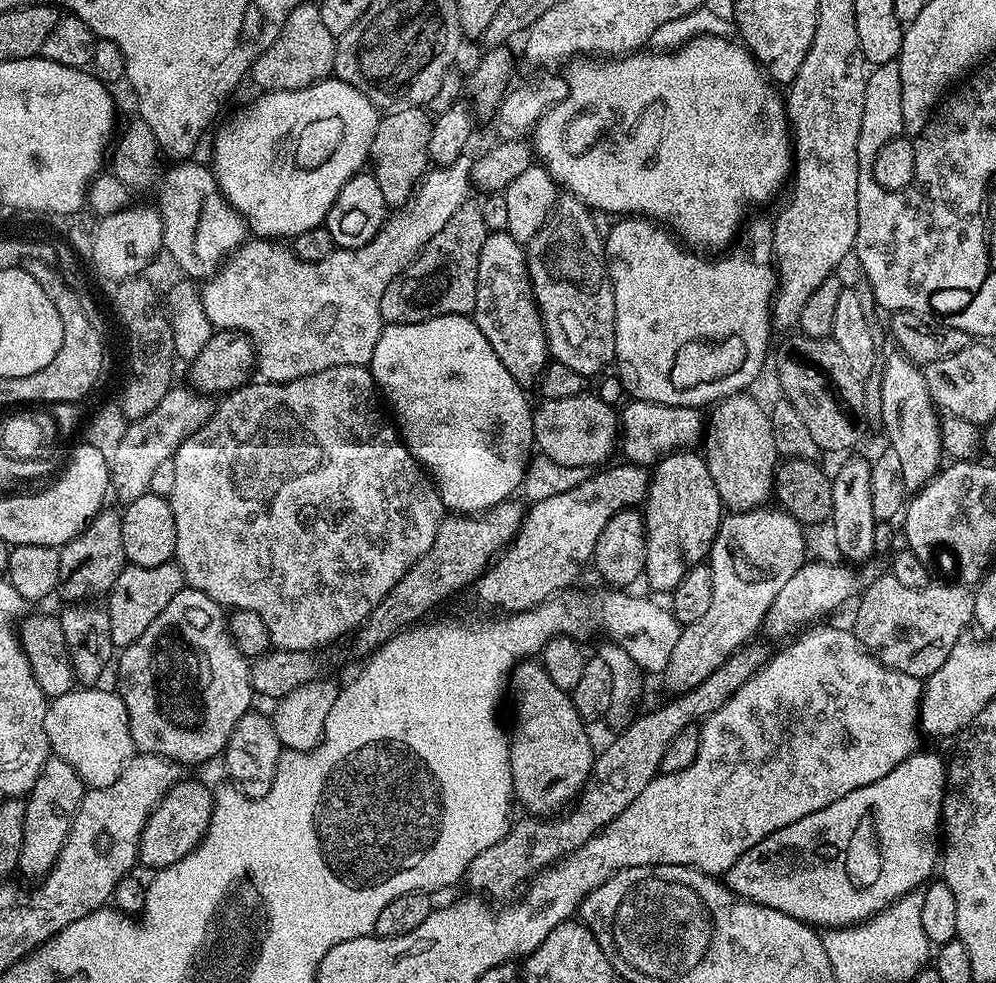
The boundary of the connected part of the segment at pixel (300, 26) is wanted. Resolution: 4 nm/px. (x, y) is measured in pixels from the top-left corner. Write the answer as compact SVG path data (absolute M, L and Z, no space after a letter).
M301 2L286 18L278 38L252 63L250 80L264 92L293 92L316 84L332 72L336 41L322 23L319 3Z

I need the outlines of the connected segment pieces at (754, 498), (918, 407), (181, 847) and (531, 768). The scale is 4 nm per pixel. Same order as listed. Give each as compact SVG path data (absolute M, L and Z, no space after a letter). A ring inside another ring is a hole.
M742 391L717 400L706 416L706 440L716 444L706 452L710 478L714 478L721 505L732 512L749 512L751 508L767 505L774 496L773 484L778 467L769 413L765 406L763 408L748 395L752 394Z
M895 350L888 357L883 357L882 367L878 375L882 386L882 414L879 423L884 424L884 432L888 435L887 443L894 449L902 465L902 482L909 493L915 494L920 488L926 486L940 471L942 461L940 458L945 455L940 437L940 421L938 409L930 398L930 390L926 386L923 367L915 364L903 351Z
M181 779L160 800L160 804L150 814L146 826L140 835L140 854L138 857L141 865L159 870L169 868L174 862L186 858L190 850L200 844L201 838L206 834L212 817L213 789L207 788L200 780Z
M529 658L521 660L512 671L510 692L516 695L516 721L510 724L510 743L508 745L508 761L512 775L514 800L525 809L527 815L541 818L552 818L563 813L580 795L588 775L592 773L592 764L597 753L592 752L592 740L588 737L586 721L580 717L569 693L558 690L546 674L543 663Z

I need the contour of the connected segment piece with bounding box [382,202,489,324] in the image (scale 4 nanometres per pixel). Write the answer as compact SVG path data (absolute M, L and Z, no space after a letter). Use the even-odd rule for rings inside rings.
M469 202L454 210L454 218L426 242L408 268L382 294L385 324L417 324L439 316L466 316L474 310L478 286L478 254L489 231L480 204Z

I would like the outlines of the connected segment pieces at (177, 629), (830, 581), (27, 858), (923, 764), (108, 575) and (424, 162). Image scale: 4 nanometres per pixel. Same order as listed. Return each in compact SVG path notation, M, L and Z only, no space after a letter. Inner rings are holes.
M186 586L178 594L174 594L170 606L166 606L166 610L162 610L162 614L158 614L158 618L154 618L154 622L150 622L150 627L146 629L146 634L142 634L142 638L138 638L138 642L134 642L122 649L118 659L115 661L114 672L115 668L116 684L114 684L114 688L115 691L120 693L122 702L126 706L126 714L130 722L130 734L133 742L136 743L137 749L149 756L162 756L164 759L171 760L181 766L204 764L207 760L214 759L215 756L217 759L228 744L228 739L234 730L234 726L238 726L241 718L253 707L254 693L252 690L250 664L238 650L236 643L232 641L232 636L228 632L228 616L225 609L218 602L214 602L209 596L202 594L196 588Z
M810 560L800 567L798 572L782 585L782 590L778 590L774 602L770 602L770 610L766 610L766 618L762 625L763 635L768 635L772 640L781 639L780 641L791 637L811 622L819 621L816 620L819 616L834 611L843 600L848 600L851 596L859 597L880 574L879 569L872 567L872 564L863 565L858 569L852 569L846 564L841 565Z
M50 755L38 774L37 781L24 800L24 825L22 826L22 850L16 863L19 875L24 875L31 882L44 879L54 866L66 838L70 834L70 826L76 817L76 811L84 797L86 785L84 779L76 773L68 762Z
M918 750L910 758L906 758L898 766L894 766L894 770L890 770L890 774L886 774L886 778L878 778L878 782L870 782L870 786L862 786L858 790L850 790L850 794L846 794L846 798L838 798L838 802L830 802L830 806L822 806L822 810L814 810L814 814L806 814L806 818L798 818L798 822L790 822L790 826L782 826L782 830L774 830L774 834L770 834L766 838L762 838L762 842L758 842L758 846L750 846L750 850L746 850L746 854L742 854L738 858L738 862L734 862L734 866L730 866L728 872L723 873L723 883L727 884L728 888L741 900L749 900L755 904L761 904L766 906L770 910L778 910L782 914L790 914L790 918L798 918L804 921L806 924L811 924L820 930L827 930L829 928L847 928L850 924L859 924L865 920L876 916L878 913L883 912L888 905L893 904L896 900L901 900L908 892L917 891L929 879L928 875L932 871L937 871L938 857L942 852L942 821L940 819L940 811L944 805L944 778L946 775L946 760L942 755L939 756L936 752L924 752L924 750Z
M105 507L73 540L60 545L59 595L78 602L93 597L92 594L105 595L112 588L118 574L126 567L120 517L119 511Z
M401 106L388 111L379 117L374 130L374 142L370 142L368 158L370 171L375 176L382 198L386 198L389 209L395 210L408 203L413 192L429 171L428 155L433 117L427 116L420 106Z

